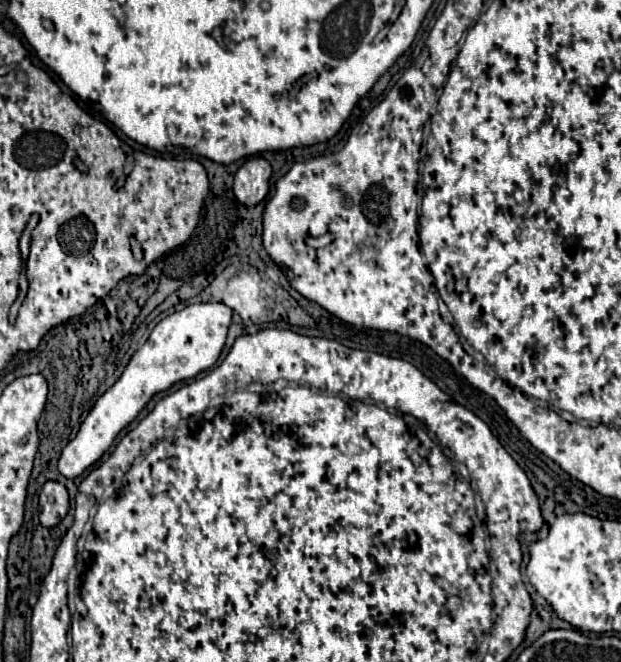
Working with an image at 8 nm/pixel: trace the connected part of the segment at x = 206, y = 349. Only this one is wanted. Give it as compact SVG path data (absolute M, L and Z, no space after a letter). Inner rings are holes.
M199 302L163 318L153 328L147 342L131 356L121 378L95 402L77 436L63 448L59 458L61 476L77 478L91 468L109 450L117 434L137 418L137 414L157 392L165 392L173 384L195 378L199 372L215 366L227 340L231 316L233 310L225 304Z

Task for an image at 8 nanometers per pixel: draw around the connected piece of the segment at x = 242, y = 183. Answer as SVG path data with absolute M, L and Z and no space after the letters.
M249 158L235 174L233 192L237 200L245 206L259 204L269 192L269 178L271 178L271 164L265 158Z

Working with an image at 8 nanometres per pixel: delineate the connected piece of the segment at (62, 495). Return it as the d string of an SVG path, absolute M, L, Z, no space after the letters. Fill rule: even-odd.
M45 482L39 494L39 508L41 508L41 526L51 528L57 526L69 510L69 494L67 488L59 482Z

